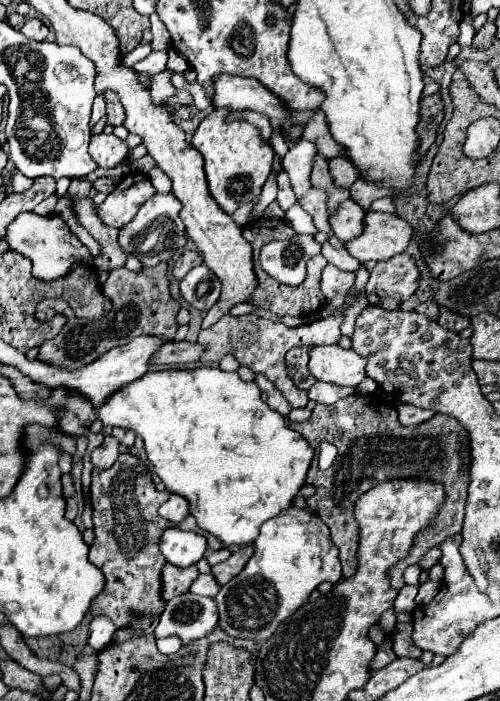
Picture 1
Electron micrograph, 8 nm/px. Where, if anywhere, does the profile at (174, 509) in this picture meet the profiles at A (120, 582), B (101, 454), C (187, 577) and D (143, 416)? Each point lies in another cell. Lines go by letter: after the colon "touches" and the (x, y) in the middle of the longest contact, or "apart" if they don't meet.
A: touches (162, 516)
B: apart
C: apart
D: touches (183, 497)

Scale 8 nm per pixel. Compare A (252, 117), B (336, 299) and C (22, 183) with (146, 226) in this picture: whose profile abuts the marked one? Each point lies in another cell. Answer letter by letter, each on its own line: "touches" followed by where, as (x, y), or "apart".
A: apart
B: apart
C: apart

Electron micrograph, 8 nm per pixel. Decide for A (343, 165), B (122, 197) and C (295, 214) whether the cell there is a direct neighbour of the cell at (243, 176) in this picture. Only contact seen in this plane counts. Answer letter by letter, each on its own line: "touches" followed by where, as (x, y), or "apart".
A: apart
B: apart
C: apart

